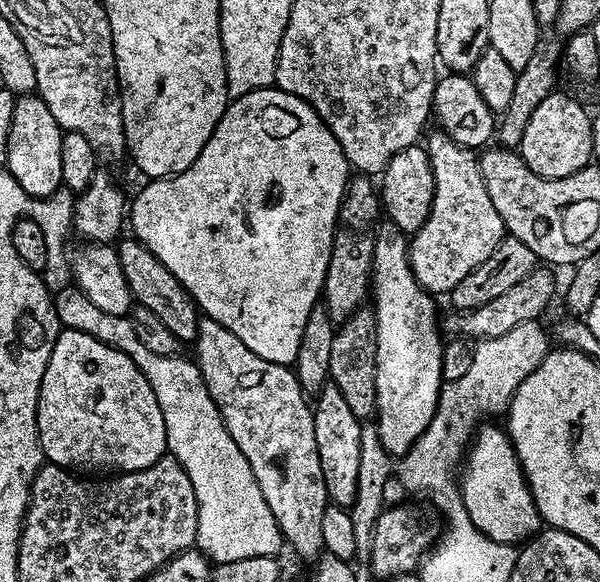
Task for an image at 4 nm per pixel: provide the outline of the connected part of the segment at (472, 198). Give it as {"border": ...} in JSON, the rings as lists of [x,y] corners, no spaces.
{"border":[[[434,131],[434,136],[427,143],[429,161],[435,180],[433,201],[431,202],[431,214],[427,214],[427,222],[419,231],[412,233],[407,244],[409,266],[413,271],[413,277],[419,282],[419,286],[430,294],[448,294],[453,291],[475,266],[487,262],[491,254],[495,254],[495,235],[493,236],[493,224],[497,211],[491,206],[491,194],[487,194],[487,186],[481,177],[481,166],[478,157],[470,149],[459,146],[446,136],[444,132]]]}

